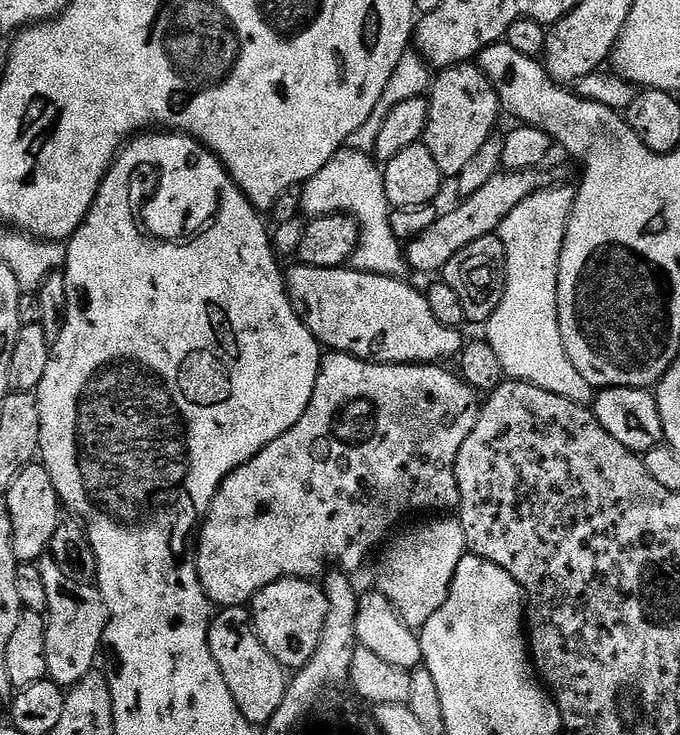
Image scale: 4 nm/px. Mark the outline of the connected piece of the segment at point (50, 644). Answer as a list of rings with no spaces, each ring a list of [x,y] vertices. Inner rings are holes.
[[[51,554],[40,557],[42,583],[46,586],[48,610],[46,626],[46,670],[47,679],[53,680],[59,688],[73,688],[86,674],[97,667],[96,655],[102,652],[104,628],[108,624],[108,605],[95,583],[76,584],[54,562]]]

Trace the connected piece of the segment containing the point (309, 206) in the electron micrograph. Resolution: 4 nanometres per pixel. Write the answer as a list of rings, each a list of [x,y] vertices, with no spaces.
[[[415,50],[404,52],[394,74],[390,74],[390,82],[386,82],[386,90],[382,90],[382,98],[378,98],[378,106],[374,106],[370,116],[358,126],[358,130],[354,130],[354,134],[350,134],[347,146],[336,152],[330,162],[326,162],[326,166],[322,166],[318,174],[314,174],[314,178],[302,185],[300,207],[305,217],[337,214],[351,214],[356,217],[356,225],[360,228],[360,241],[350,264],[358,272],[397,278],[409,275],[405,245],[398,238],[394,238],[394,230],[390,230],[392,208],[386,198],[384,173],[381,165],[369,154],[376,151],[378,133],[386,123],[386,114],[390,114],[390,110],[394,110],[401,102],[410,102],[410,98],[424,96],[429,88],[428,63]]]

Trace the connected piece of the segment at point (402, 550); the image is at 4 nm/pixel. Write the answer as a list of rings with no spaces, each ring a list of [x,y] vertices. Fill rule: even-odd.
[[[459,519],[429,520],[432,521],[422,525],[421,528],[412,528],[404,533],[401,531],[383,549],[384,557],[380,560],[378,590],[392,603],[396,613],[414,630],[419,630],[426,622],[430,622],[430,618],[434,618],[442,602],[446,602],[452,579],[458,570],[458,562],[462,562],[468,546]]]

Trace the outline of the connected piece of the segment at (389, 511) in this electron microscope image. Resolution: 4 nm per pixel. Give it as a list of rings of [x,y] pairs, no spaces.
[[[329,351],[321,359],[320,373],[316,379],[314,394],[310,398],[310,406],[306,406],[306,414],[302,414],[302,418],[298,418],[295,426],[286,430],[282,438],[270,442],[270,446],[254,454],[250,462],[238,466],[231,472],[221,482],[220,489],[217,490],[212,504],[208,507],[207,514],[202,517],[202,523],[198,529],[198,543],[194,548],[196,569],[202,590],[217,609],[243,608],[251,605],[252,599],[276,580],[320,578],[329,571],[332,565],[339,566],[349,574],[356,574],[356,571],[371,558],[372,551],[376,547],[379,549],[397,531],[396,523],[406,519],[411,512],[448,514],[451,513],[448,512],[451,508],[452,511],[459,509],[460,495],[456,481],[458,450],[462,450],[462,442],[470,438],[470,430],[474,430],[478,422],[482,404],[478,399],[478,394],[465,380],[460,379],[455,371],[447,372],[444,368],[447,367],[436,362],[430,364],[373,364],[371,360],[360,360],[356,356],[333,351]]]

